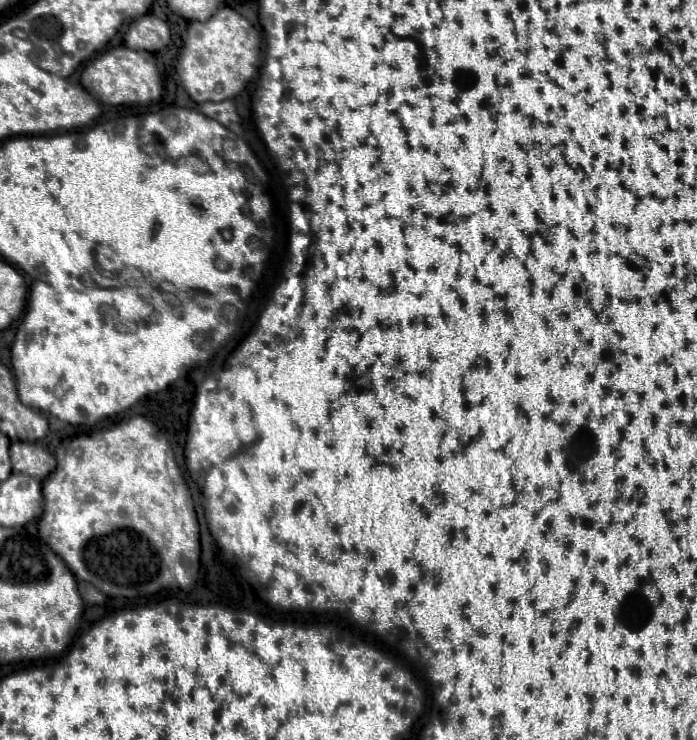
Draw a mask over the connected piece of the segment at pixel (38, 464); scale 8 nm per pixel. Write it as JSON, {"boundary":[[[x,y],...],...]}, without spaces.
{"boundary":[[[13,442],[10,446],[10,460],[14,473],[32,475],[36,479],[44,479],[56,469],[56,459],[40,442]]]}

